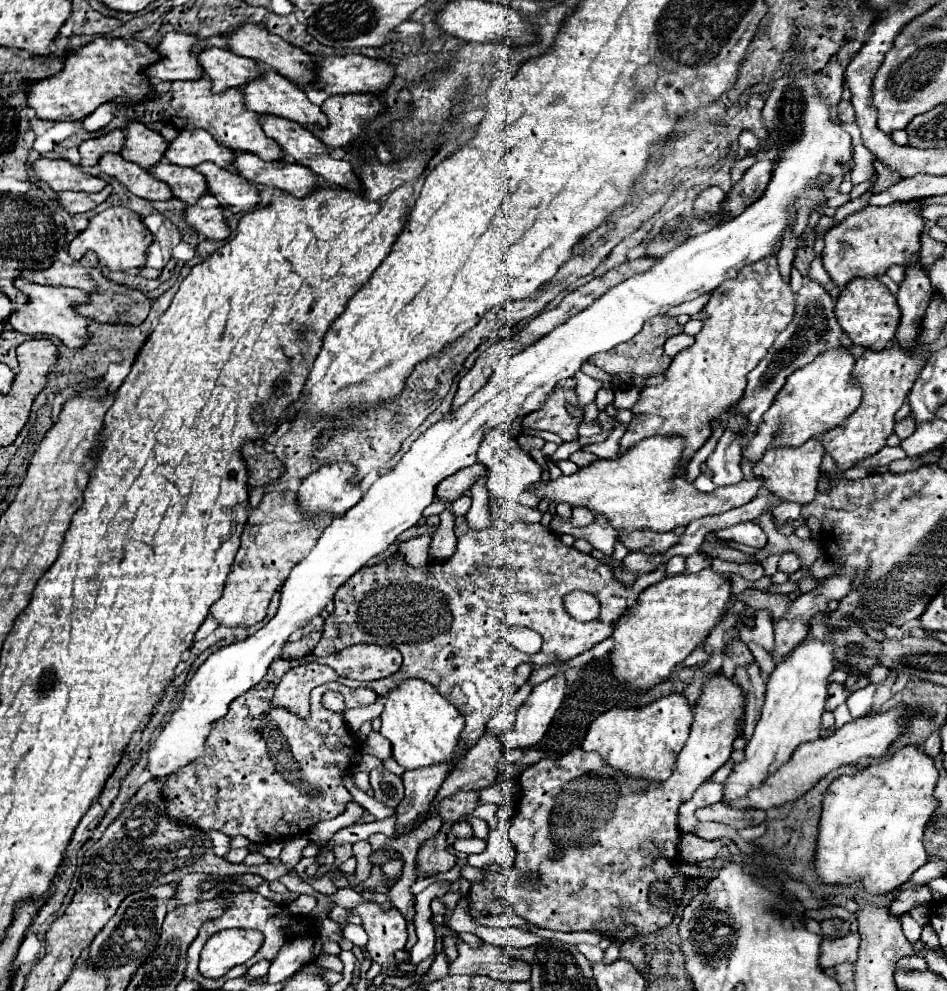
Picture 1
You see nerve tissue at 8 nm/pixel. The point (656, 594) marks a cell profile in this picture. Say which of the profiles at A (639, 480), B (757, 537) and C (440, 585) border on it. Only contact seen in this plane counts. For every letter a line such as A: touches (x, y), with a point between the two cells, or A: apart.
A: apart
B: apart
C: touches (618, 622)

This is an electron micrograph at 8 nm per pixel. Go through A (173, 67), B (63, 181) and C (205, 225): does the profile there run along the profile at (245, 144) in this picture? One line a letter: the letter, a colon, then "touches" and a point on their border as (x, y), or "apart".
A: touches (187, 79)
B: apart
C: apart

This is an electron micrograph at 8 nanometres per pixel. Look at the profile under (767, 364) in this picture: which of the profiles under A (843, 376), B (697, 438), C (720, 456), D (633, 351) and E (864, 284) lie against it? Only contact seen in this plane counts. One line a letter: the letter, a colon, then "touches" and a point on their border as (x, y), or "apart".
A: touches (791, 373)
B: touches (765, 354)
C: touches (741, 415)
D: apart
E: touches (835, 317)

